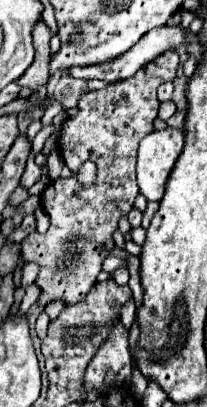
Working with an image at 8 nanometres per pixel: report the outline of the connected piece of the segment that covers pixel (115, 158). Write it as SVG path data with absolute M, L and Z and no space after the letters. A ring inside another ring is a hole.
M168 50L140 68L132 78L80 96L78 114L64 120L58 152L72 176L52 180L46 186L42 192L42 208L50 216L50 228L44 234L32 232L22 242L24 260L40 264L40 274L36 278L42 288L38 298L40 308L56 298L66 300L66 304L76 304L84 300L88 290L96 284L100 264L114 248L112 232L118 228L118 218L130 212L140 192L136 184L136 152L140 138L154 130L152 122L160 106L156 90L176 76L176 68L178 54ZM88 160L98 168L96 182L92 186L82 186L76 174Z

